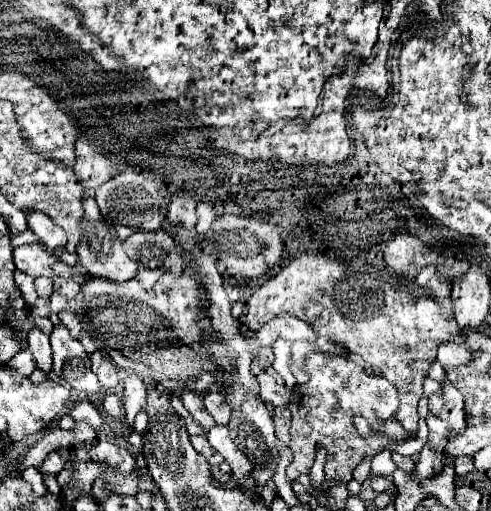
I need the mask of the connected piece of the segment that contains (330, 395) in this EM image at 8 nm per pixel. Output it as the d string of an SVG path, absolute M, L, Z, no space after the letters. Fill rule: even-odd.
M311 352L305 360L305 370L309 374L307 384L296 384L289 402L291 410L291 442L293 462L287 468L287 480L295 482L301 474L309 474L309 468L315 460L319 448L327 452L325 464L325 490L329 490L331 482L347 484L353 480L353 470L365 460L373 458L379 450L395 440L405 440L409 434L395 420L395 412L399 408L397 388L385 380L383 376L367 376L359 366L343 356L333 354L317 354ZM353 416L363 416L371 426L367 436L361 436L353 424Z

